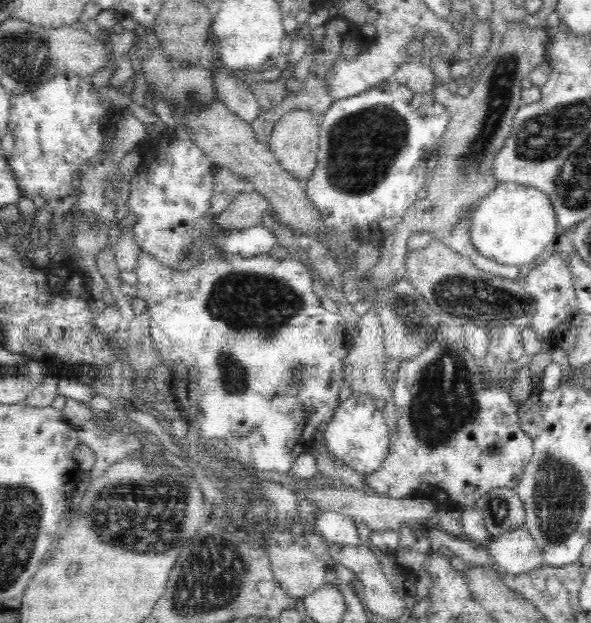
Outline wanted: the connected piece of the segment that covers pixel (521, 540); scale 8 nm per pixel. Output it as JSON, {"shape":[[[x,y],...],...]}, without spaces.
{"shape":[[[525,527],[493,538],[485,545],[491,558],[509,574],[522,575],[542,566],[542,550]]]}

